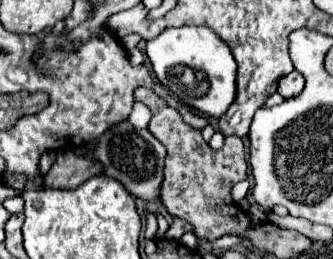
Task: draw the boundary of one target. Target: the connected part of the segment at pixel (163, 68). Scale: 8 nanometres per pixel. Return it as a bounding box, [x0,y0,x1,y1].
[147,26,237,116]

